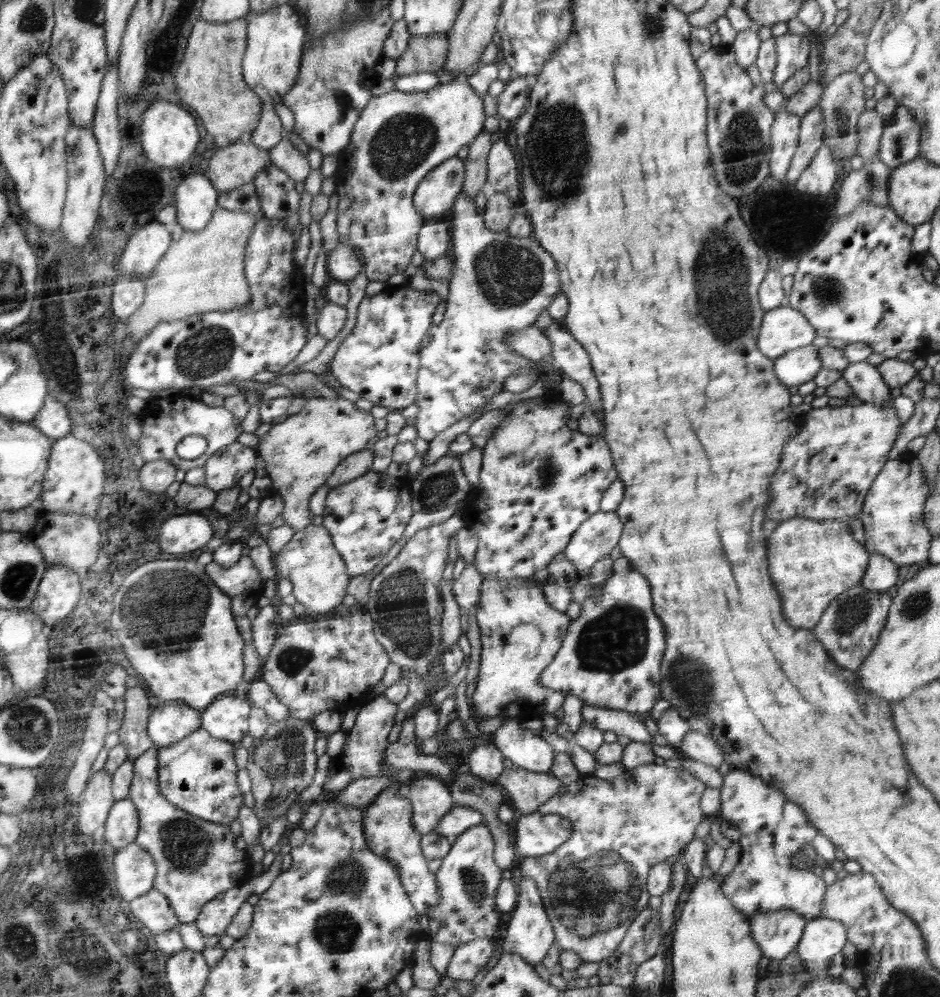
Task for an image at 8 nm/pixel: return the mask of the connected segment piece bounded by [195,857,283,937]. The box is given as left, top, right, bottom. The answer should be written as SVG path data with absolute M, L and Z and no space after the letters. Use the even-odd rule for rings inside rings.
M280 857L274 859L267 871L261 875L252 877L244 885L226 890L217 898L210 901L201 910L200 916L195 921L198 930L204 936L222 936L225 934L226 927L232 922L238 909L250 896L257 894L261 896L269 889L272 881L283 871L281 870Z

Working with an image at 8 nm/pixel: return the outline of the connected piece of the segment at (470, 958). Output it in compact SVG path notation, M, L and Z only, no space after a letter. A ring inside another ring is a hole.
M475 938L456 947L446 968L446 975L453 979L472 980L486 966L494 954L491 938Z

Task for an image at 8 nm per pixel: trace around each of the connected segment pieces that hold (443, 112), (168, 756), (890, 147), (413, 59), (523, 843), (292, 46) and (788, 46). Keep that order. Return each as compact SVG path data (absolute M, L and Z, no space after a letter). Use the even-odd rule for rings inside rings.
M454 79L448 84L425 90L424 92L400 92L393 90L380 96L374 96L365 106L351 141L340 157L341 166L346 168L344 182L338 191L338 212L336 230L338 242L358 248L364 257L364 274L372 280L387 282L391 276L404 273L410 264L410 258L416 250L416 236L421 230L424 217L414 207L413 198L417 188L425 178L439 165L444 164L464 146L473 144L484 128L486 114L482 112L482 98L469 85L468 80Z
M199 729L180 742L156 748L162 774L162 794L185 812L230 827L242 806L242 793L236 782L239 770L234 764L234 746L230 741L214 739L208 731Z
M896 108L891 121L884 127L877 157L891 170L914 160L919 153L920 133L910 109Z
M449 33L411 35L406 50L396 59L395 72L399 75L437 72L448 58Z
M556 813L522 815L516 820L514 832L516 854L524 858L553 853L575 836L573 823Z
M290 3L279 4L270 10L254 12L252 7L245 17L248 24L248 49L244 58L244 79L252 89L259 94L262 102L267 102L268 107L274 104L282 104L283 97L297 82L300 75L301 57L304 56L305 46L305 22L300 14Z
M788 31L784 35L775 38L775 49L777 61L771 81L777 87L782 86L800 69L808 71L808 54L810 54L808 37Z

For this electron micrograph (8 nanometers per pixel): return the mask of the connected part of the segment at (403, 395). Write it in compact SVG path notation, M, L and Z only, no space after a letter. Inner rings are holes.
M407 284L390 285L374 296L363 295L358 319L351 333L338 345L329 363L331 373L343 388L358 392L374 405L394 411L416 400L416 377L422 337L432 328L434 310L440 302L438 293L414 290Z

